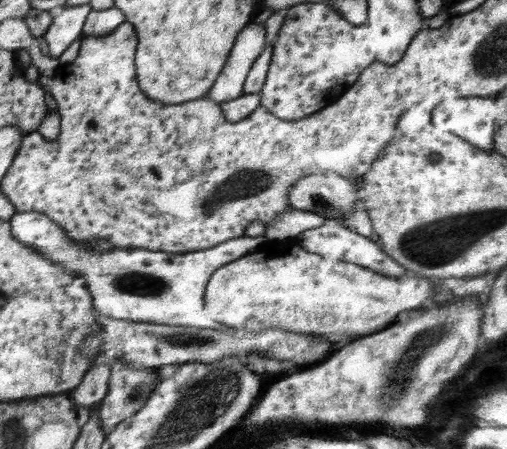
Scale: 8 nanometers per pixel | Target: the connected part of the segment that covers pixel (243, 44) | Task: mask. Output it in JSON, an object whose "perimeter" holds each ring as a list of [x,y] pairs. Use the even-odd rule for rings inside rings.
{"perimeter":[[[249,22],[237,34],[237,38],[228,54],[220,75],[205,98],[219,104],[235,100],[244,94],[244,82],[253,66],[253,62],[265,50],[266,27],[263,24]]]}

